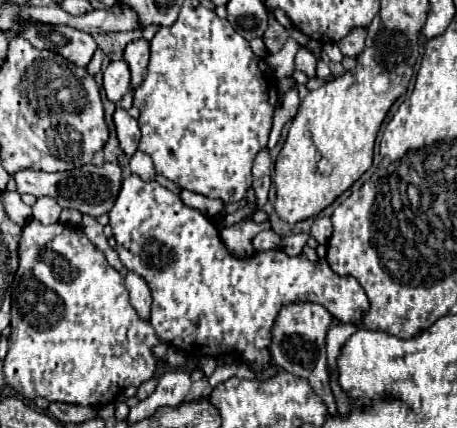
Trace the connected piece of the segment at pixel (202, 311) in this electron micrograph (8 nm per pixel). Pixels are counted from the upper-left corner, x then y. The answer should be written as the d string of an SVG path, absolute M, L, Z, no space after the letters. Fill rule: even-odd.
M139 175L123 179L121 191L109 211L113 237L117 241L117 253L129 271L141 275L153 295L151 325L161 341L181 347L193 355L217 357L235 351L245 363L257 371L261 365L269 365L269 331L277 317L277 311L287 303L313 301L321 303L337 321L361 325L361 313L369 307L367 295L355 277L339 277L331 271L327 261L313 265L305 255L289 257L283 249L257 253L247 259L235 259L227 253L213 223L197 209L185 207L181 199L161 187L157 181L143 181Z

